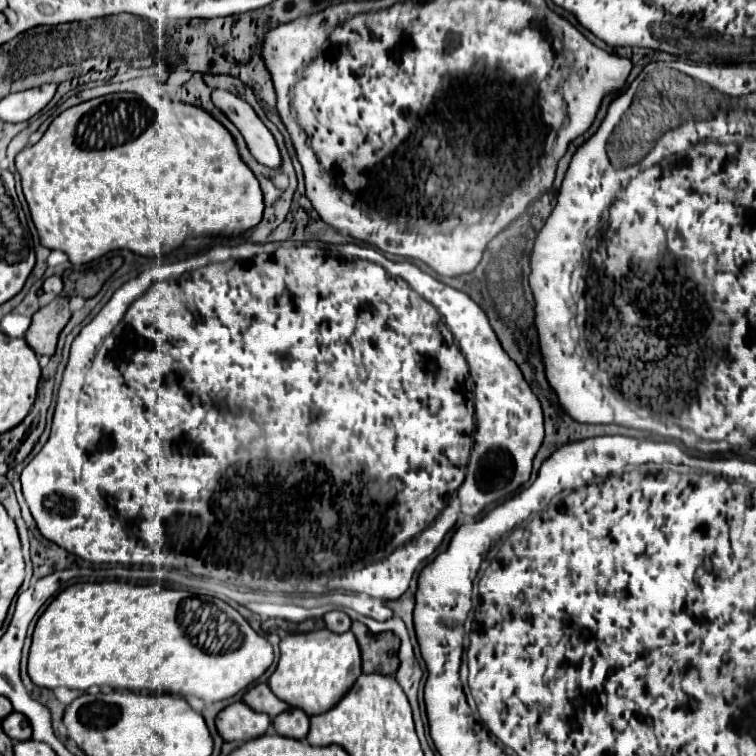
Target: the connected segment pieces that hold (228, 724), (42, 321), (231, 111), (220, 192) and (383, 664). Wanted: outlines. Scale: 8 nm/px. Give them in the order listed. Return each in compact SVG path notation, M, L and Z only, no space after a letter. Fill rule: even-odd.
M232 703L216 717L216 729L224 741L250 741L266 733L270 717L252 711L246 703Z
M56 297L48 305L40 307L32 315L32 325L26 331L26 343L28 347L40 357L40 355L54 355L58 333L64 329L64 325L70 319L70 307L66 297Z
M214 89L212 103L236 125L248 145L248 151L258 163L272 169L280 167L280 151L272 133L266 129L266 125L258 119L254 109L244 99L226 89Z
M112 93L112 95L96 97L96 99L90 99L86 103L80 103L76 107L62 111L50 123L48 131L36 145L26 147L16 155L16 169L22 179L22 191L28 201L30 215L36 225L40 243L48 249L64 251L68 255L70 263L74 263L74 265L90 263L90 261L94 261L110 251L116 251L116 249L128 249L136 255L144 255L144 257L162 257L162 255L168 255L170 251L178 249L186 237L240 235L240 233L252 229L254 225L258 225L262 219L262 211L264 211L264 199L262 199L262 189L258 185L258 179L240 159L236 143L224 125L220 125L210 113L206 113L200 107L186 105L186 103L174 103L170 99L162 99L156 107L152 107L144 99L140 99L136 93Z
M354 621L350 629L362 651L364 673L386 673L394 675L398 669L398 647L400 639L394 633L374 635L364 623Z

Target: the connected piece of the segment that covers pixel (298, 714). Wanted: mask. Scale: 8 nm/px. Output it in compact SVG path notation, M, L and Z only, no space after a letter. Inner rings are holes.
M288 709L272 719L272 725L278 735L290 739L304 739L308 735L310 717L300 709Z

